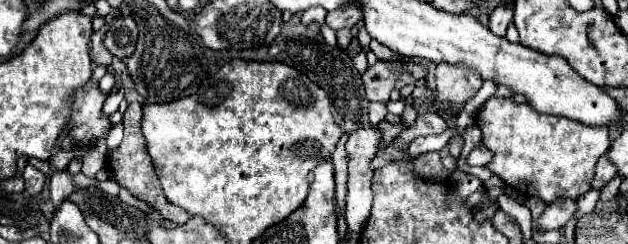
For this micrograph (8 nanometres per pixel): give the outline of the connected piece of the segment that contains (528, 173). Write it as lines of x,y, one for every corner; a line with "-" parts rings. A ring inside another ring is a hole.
491,97
479,109
475,123
479,125
479,129
483,133
483,145
493,151
493,159
487,165
487,169
505,183
511,183
517,187
527,187
527,191
525,191
527,195
539,197
545,203
553,203
559,197
577,199
583,193
591,191
591,181
595,177
595,163
611,145
605,125
595,127
595,125
577,123
567,117
543,115
543,113
537,113
527,103
515,103
513,99
505,99
505,97

